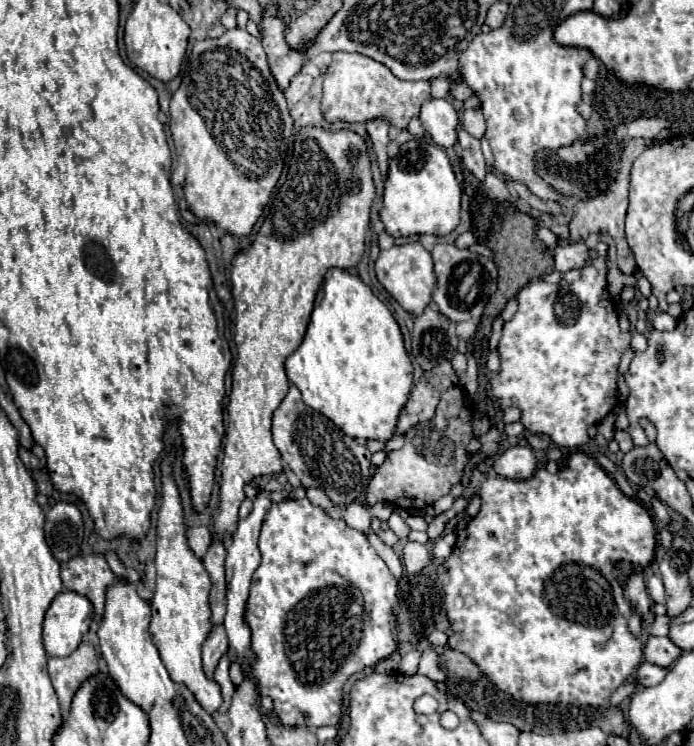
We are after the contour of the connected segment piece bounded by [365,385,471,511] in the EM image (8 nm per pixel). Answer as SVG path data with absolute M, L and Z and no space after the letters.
M453 385L441 395L433 419L417 423L405 433L405 443L387 455L385 463L375 469L367 483L365 499L369 505L379 501L393 503L405 511L423 509L447 495L451 487L461 481L463 467L469 461L465 445L471 441L471 413L465 403L463 391Z

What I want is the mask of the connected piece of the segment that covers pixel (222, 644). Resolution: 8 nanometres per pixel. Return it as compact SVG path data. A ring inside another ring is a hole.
M215 625L205 639L201 647L201 657L203 657L203 671L207 677L213 677L213 671L221 659L221 655L227 651L227 633L223 625Z

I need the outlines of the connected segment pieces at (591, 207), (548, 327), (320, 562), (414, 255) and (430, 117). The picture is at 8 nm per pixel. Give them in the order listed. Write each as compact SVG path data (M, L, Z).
M633 139L623 153L623 161L621 161L621 171L617 175L617 179L611 183L609 191L605 195L581 201L581 199L565 199L563 203L557 201L541 201L539 197L535 197L523 183L517 181L507 181L507 189L511 193L511 201L517 205L517 209L529 217L535 217L537 221L541 221L541 225L545 225L547 229L551 229L561 241L569 241L569 243L577 243L577 241L585 241L591 233L607 233L613 237L615 245L617 245L617 267L621 273L631 275L635 271L635 259L633 253L627 245L625 239L625 231L623 231L623 223L625 223L625 213L627 213L627 191L629 191L629 169L633 159L643 151L643 141L641 139Z
M599 243L597 255L593 255L593 265L567 271L559 285L535 279L519 291L519 311L503 325L503 335L497 347L501 357L499 371L491 373L491 391L497 397L499 407L517 407L521 411L521 423L529 433L547 435L553 443L567 449L587 445L587 429L597 425L615 407L617 367L621 363L621 355L631 343L631 333L623 333L619 329L617 309L607 291L605 253L607 245Z
M285 499L281 503L273 503L261 535L259 535L259 551L261 551L261 563L255 569L251 577L251 589L249 589L249 599L247 599L247 613L245 621L251 629L251 649L253 649L253 663L249 669L249 677L257 681L257 691L261 695L267 695L273 699L273 717L277 723L285 727L297 727L297 725L311 725L311 727L323 727L323 725L339 725L341 713L343 713L343 685L345 681L367 669L377 665L379 661L387 659L395 649L395 637L393 637L393 607L397 603L397 579L391 575L387 569L385 561L375 553L367 537L351 527L347 527L339 519L331 519L323 509L311 505L311 501L305 499Z
M407 243L407 245L393 245L387 251L379 253L379 259L375 263L375 273L379 283L395 297L395 301L409 311L411 315L423 313L423 309L431 303L431 293L435 289L437 277L433 271L433 259L431 253L423 249L421 243Z
M427 99L419 109L419 119L439 147L451 147L457 143L459 115L447 99Z

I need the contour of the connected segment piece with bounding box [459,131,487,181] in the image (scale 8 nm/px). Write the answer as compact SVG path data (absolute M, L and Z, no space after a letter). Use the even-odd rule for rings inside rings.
M459 131L459 145L463 147L463 165L479 179L483 181L487 175L485 169L485 159L479 147L479 141L475 137L471 137L467 131Z

